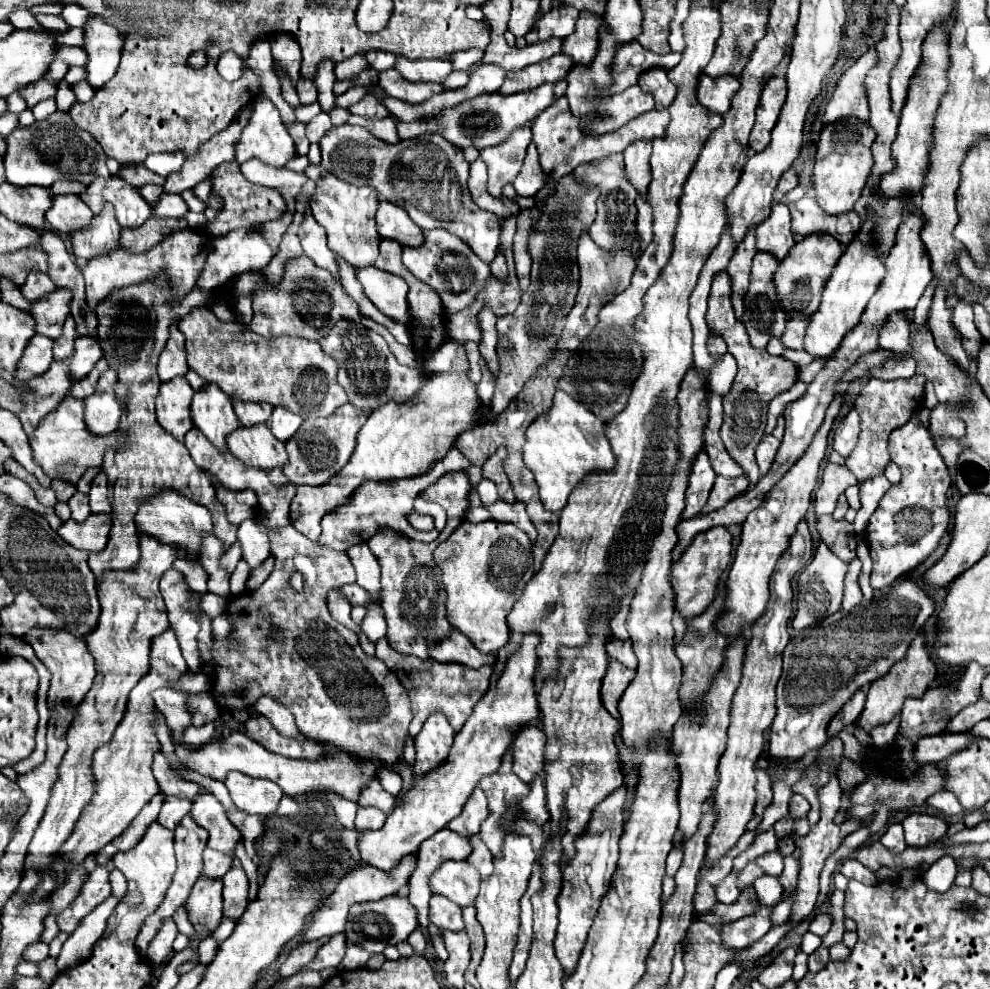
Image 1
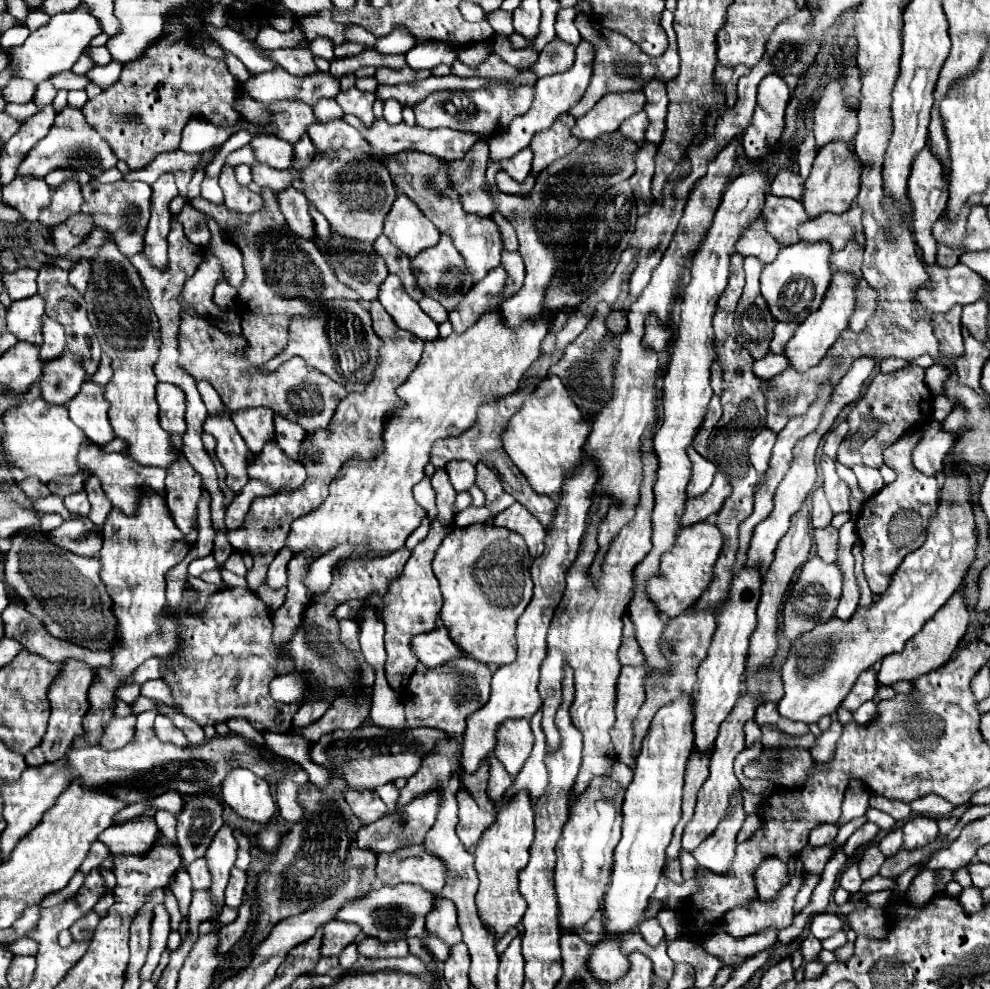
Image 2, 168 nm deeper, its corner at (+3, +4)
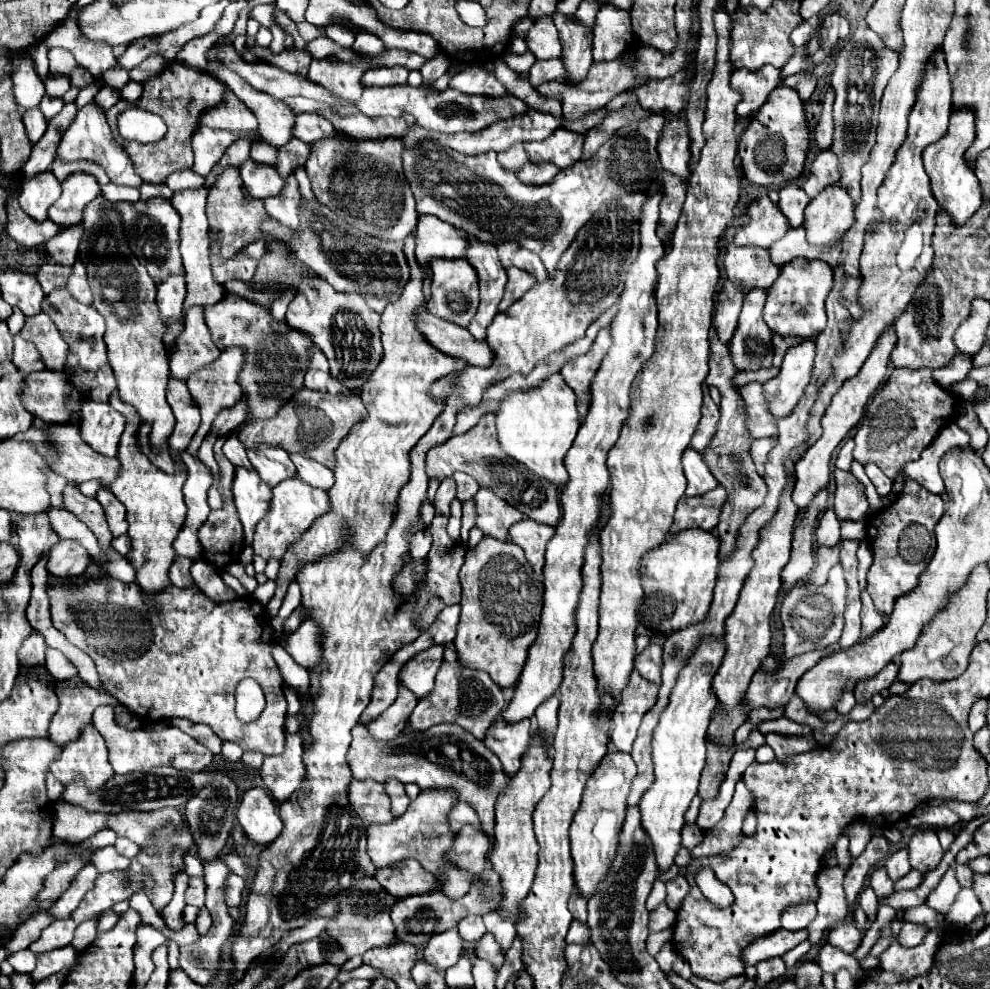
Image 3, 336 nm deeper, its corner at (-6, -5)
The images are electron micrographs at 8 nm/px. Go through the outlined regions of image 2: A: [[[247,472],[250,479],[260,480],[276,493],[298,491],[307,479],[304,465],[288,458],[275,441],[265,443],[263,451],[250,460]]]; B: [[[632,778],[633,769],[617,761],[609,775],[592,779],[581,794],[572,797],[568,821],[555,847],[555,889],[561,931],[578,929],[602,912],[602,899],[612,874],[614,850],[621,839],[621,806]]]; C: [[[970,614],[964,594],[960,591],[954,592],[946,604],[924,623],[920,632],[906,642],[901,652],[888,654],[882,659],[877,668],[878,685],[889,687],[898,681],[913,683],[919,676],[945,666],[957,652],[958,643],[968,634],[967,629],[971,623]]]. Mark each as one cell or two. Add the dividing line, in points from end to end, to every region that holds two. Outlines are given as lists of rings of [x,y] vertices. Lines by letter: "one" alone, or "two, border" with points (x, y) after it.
A: one
B: one
C: one

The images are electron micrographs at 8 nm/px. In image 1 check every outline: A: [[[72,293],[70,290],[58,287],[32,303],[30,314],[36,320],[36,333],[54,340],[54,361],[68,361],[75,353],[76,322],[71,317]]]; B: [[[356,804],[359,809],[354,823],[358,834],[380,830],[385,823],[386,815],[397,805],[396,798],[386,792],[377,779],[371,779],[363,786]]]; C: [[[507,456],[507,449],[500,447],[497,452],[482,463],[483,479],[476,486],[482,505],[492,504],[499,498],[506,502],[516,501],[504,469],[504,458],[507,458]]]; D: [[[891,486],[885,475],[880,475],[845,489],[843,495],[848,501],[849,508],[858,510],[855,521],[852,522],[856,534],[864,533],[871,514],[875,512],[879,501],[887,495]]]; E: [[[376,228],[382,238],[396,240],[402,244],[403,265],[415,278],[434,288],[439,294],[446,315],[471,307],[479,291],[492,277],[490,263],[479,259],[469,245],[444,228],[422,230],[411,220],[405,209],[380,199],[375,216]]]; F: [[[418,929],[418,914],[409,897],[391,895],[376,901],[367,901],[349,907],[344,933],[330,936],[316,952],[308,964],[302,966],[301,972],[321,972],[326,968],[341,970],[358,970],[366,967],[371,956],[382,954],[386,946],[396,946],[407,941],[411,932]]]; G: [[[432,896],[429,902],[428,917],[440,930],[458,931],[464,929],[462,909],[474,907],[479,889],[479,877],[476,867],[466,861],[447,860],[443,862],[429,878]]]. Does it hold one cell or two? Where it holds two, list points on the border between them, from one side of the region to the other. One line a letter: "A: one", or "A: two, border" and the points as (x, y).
A: two, border (69, 315), (63, 322), (59, 336), (54, 341)
B: two, border (359, 807), (374, 806), (386, 814)
C: two, border (483, 479), (488, 478), (496, 486), (497, 494), (500, 497)
D: two, border (859, 484), (858, 496), (860, 506), (858, 509)
E: two, border (422, 230), (423, 241), (421, 243), (418, 245), (402, 246)
F: two, border (344, 932), (345, 951), (341, 961), (334, 967)
G: two, border (432, 894), (441, 893), (462, 908)

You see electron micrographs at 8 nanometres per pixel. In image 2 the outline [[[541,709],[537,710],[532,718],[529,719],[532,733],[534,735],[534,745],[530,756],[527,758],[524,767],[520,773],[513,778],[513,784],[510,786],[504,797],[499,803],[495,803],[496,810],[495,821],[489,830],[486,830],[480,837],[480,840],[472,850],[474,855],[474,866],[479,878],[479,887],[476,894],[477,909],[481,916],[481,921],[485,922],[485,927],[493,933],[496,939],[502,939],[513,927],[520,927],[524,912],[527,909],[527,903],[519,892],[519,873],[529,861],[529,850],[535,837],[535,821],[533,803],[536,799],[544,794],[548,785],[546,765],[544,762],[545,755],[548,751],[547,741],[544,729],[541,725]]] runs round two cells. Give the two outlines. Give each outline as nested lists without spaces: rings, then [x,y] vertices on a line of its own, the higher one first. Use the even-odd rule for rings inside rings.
[[[541,709],[537,710],[532,715],[532,718],[529,719],[534,735],[534,745],[531,754],[528,756],[527,762],[525,762],[520,773],[513,778],[513,784],[510,786],[510,789],[505,792],[504,797],[500,799],[499,803],[495,803],[497,809],[504,806],[504,803],[514,794],[520,792],[520,790],[528,791],[532,801],[535,801],[544,794],[545,788],[548,785],[546,765],[544,762],[548,747],[541,720]]]
[[[526,790],[510,797],[496,810],[495,821],[472,850],[479,878],[477,909],[485,927],[496,939],[502,939],[513,927],[520,927],[527,903],[519,892],[519,873],[529,861],[529,850],[535,837],[534,801]]]

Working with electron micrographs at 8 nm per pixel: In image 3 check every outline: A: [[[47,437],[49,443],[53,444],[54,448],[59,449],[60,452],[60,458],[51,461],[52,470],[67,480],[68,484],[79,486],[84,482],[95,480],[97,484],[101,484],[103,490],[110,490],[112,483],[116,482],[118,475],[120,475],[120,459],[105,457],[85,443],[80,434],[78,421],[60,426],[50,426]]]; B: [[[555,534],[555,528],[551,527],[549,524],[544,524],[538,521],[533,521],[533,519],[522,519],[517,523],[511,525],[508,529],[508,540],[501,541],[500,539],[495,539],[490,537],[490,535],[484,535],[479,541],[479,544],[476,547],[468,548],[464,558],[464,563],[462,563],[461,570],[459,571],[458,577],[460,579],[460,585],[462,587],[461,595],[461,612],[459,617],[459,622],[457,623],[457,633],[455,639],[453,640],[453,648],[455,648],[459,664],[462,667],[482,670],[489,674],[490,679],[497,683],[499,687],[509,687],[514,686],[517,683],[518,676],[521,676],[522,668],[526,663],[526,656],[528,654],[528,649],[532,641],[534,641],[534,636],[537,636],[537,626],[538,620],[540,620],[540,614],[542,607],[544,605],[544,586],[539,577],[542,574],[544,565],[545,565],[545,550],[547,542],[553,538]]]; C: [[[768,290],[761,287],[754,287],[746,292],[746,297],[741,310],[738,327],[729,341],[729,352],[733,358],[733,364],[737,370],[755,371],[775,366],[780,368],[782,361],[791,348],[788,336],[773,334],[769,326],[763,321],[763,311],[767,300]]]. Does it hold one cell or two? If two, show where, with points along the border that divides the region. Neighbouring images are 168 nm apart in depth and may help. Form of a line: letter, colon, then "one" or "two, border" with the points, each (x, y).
A: one
B: two, border (507, 540), (514, 542), (524, 552), (530, 567), (539, 575)
C: two, border (773, 334), (771, 339), (773, 365)

